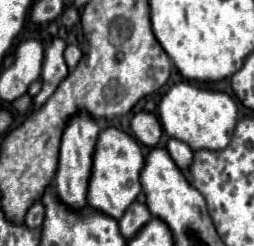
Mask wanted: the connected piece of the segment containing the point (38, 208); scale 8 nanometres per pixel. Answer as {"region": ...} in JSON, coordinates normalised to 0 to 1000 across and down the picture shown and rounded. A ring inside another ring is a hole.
{"region":[[[146,817],[146,825],[106,858],[98,915],[106,915],[106,923],[161,923],[161,915],[169,915],[169,890],[177,890],[177,833],[169,833],[161,817]]]}

